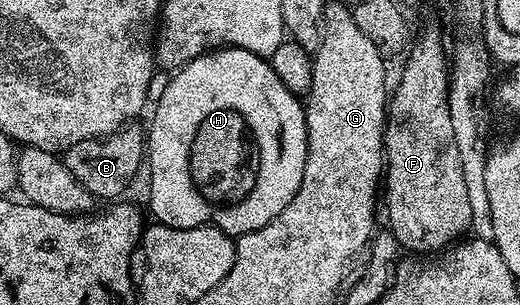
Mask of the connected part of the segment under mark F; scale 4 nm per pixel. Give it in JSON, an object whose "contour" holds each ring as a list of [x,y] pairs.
{"contour":[[[434,22],[426,25],[422,32],[415,37],[415,40],[409,47],[407,58],[404,68],[400,74],[400,78],[396,84],[396,88],[391,91],[388,103],[387,103],[387,117],[386,117],[386,130],[383,136],[383,151],[384,151],[384,204],[386,200],[386,210],[388,212],[388,228],[396,238],[399,247],[401,249],[406,248],[405,251],[414,254],[432,254],[436,251],[441,251],[445,247],[449,247],[452,243],[455,243],[460,237],[463,237],[470,229],[472,220],[472,211],[469,203],[469,197],[466,189],[466,183],[464,181],[464,175],[462,173],[462,164],[460,164],[460,156],[456,147],[456,141],[454,139],[452,118],[448,113],[447,92],[450,89],[450,60],[448,52],[444,50],[444,38],[442,36],[441,28]]]}

